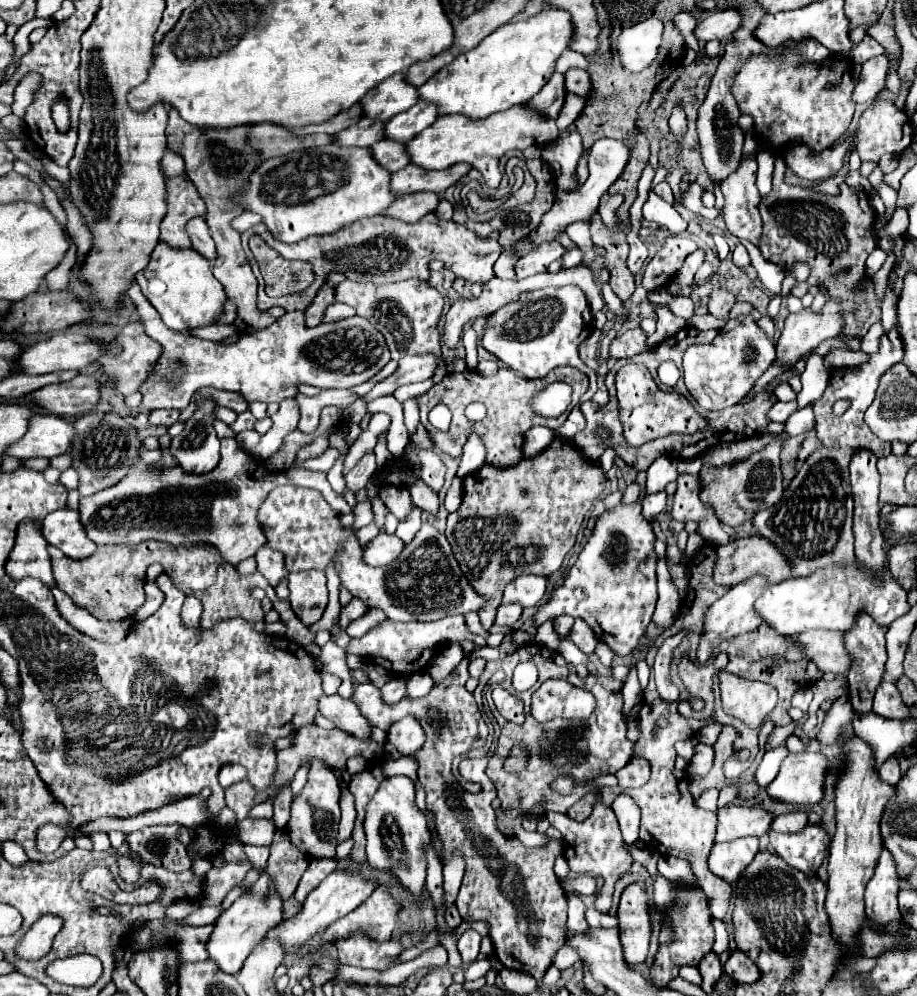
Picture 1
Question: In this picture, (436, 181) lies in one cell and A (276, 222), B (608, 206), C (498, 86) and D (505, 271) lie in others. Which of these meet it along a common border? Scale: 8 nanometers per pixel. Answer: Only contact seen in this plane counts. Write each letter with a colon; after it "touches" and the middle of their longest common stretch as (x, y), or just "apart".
A: touches (390, 185)
B: apart
C: apart
D: apart

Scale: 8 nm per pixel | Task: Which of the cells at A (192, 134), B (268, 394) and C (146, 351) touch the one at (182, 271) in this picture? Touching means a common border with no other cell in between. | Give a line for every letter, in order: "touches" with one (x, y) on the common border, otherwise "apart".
A: touches (218, 281)
B: touches (157, 311)
C: apart

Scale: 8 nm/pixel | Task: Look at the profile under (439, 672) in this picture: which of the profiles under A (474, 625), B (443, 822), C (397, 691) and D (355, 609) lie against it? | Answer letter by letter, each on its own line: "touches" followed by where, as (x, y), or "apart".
A: apart
B: touches (451, 672)
C: apart
D: apart

